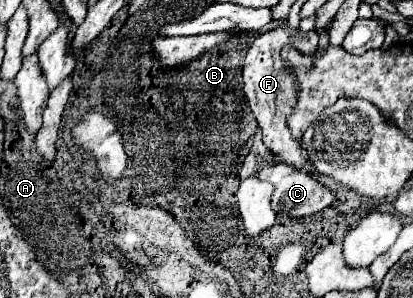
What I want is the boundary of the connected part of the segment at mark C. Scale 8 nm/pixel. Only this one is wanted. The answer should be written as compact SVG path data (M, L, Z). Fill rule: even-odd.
M284 163L264 167L260 171L262 181L274 183L272 209L286 217L310 217L324 211L336 201L336 195L326 189L312 173L304 169L292 169Z

